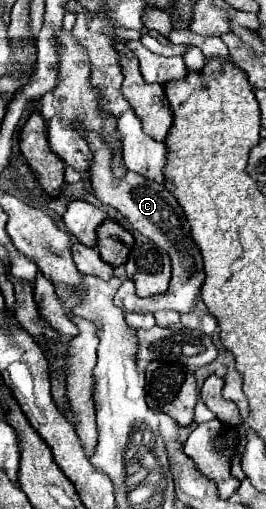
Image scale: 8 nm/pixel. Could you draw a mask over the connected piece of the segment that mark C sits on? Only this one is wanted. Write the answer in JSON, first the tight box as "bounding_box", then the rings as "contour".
{"bounding_box":[83,130,205,314],"contour":[[[85,130],[83,138],[91,146],[91,154],[93,154],[91,166],[89,166],[93,194],[103,204],[119,210],[137,232],[151,238],[157,246],[163,246],[167,250],[167,254],[171,256],[171,266],[173,266],[173,278],[171,278],[169,290],[165,294],[151,296],[151,298],[139,298],[139,296],[135,296],[133,280],[125,280],[113,298],[115,306],[119,306],[123,312],[137,312],[137,314],[147,314],[147,312],[153,314],[157,310],[175,310],[181,314],[189,312],[193,308],[193,304],[197,304],[199,290],[201,290],[201,284],[205,280],[205,272],[203,272],[203,260],[201,260],[199,248],[195,246],[195,242],[189,234],[189,224],[185,220],[183,208],[173,198],[173,194],[163,184],[159,184],[155,180],[147,180],[145,176],[139,176],[131,170],[127,170],[123,174],[123,178],[117,178],[113,168],[111,168],[113,150],[103,142],[99,132]]]}

